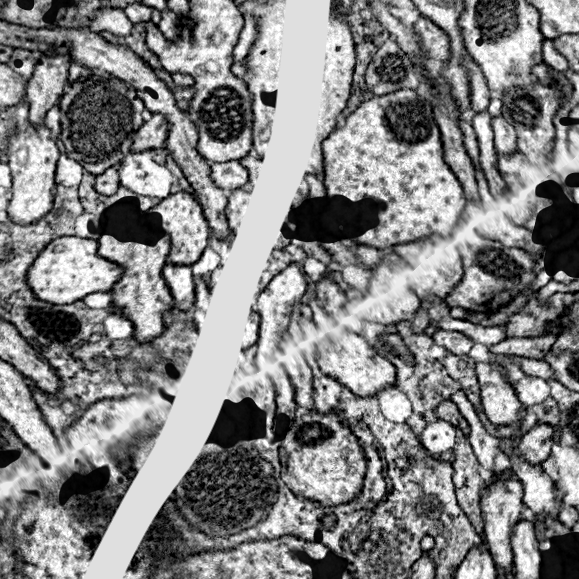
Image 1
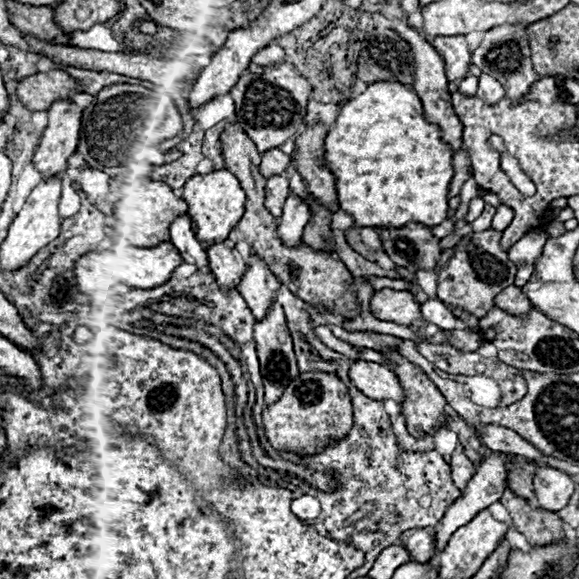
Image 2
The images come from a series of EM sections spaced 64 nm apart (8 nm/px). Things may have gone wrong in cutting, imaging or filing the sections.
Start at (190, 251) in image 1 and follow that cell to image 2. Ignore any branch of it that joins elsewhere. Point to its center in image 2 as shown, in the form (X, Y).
(217, 203)

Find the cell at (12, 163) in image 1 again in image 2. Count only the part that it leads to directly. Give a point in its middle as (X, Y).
(38, 223)

